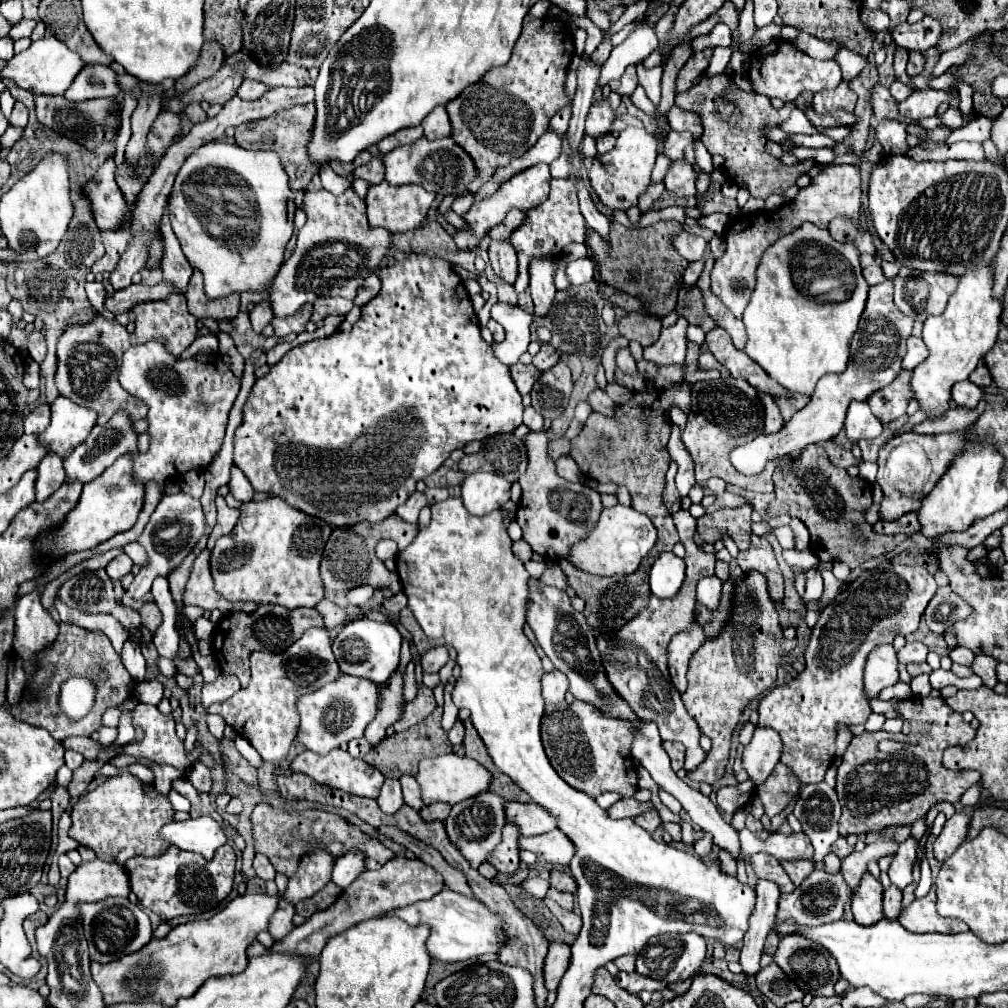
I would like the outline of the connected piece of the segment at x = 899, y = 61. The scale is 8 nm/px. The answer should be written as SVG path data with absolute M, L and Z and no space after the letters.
M898 47L893 62L896 79L902 81L903 83L906 83L906 85L908 85L912 89L912 92L916 92L918 90L911 83L910 77L907 75L906 72L907 63L908 63L908 52Z

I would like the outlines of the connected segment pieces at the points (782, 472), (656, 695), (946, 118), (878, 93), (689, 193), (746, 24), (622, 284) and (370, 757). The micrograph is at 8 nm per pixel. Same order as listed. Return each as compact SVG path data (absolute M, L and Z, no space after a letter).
M808 445L794 463L776 465L772 479L776 485L776 499L768 505L768 517L772 519L780 513L788 513L790 517L802 519L810 531L810 549L818 555L820 561L846 561L852 569L856 569L864 561L892 551L906 539L906 535L876 535L872 531L872 525L864 521L864 511L872 505L872 485L860 477L850 477L846 469L832 465L820 445Z
M678 511L672 515L680 542L685 547L684 561L686 564L685 579L676 597L672 599L660 599L650 595L650 603L646 609L642 609L636 617L632 617L624 627L620 627L614 635L596 635L596 645L602 655L604 673L614 687L614 691L630 705L630 709L638 715L642 721L656 721L660 729L662 739L680 741L686 747L686 765L684 769L690 773L706 759L706 753L700 747L700 731L698 725L694 725L694 719L684 709L684 703L680 699L680 693L674 691L674 685L670 683L668 667L666 667L666 647L672 639L672 635L688 631L688 627L694 623L696 613L696 583L702 577L714 575L716 557L708 555L698 549L694 541L696 533L696 519L688 511Z
M948 109L944 115L942 115L942 121L946 127L950 129L960 129L962 127L962 117L960 117L960 109Z
M876 85L872 89L872 109L874 109L874 119L878 123L884 121L884 119L892 119L892 121L900 121L900 123L906 123L906 125L918 125L918 121L902 117L898 113L898 101L882 85Z
M686 159L674 161L668 175L666 175L666 189L680 195L680 197L694 197L696 195L696 179L698 173Z
M746 1L746 7L742 11L742 17L740 17L740 43L752 39L754 31L756 31L756 25L754 25L754 19L752 19L752 1Z
M660 221L660 223L650 225L646 229L640 229L640 231L638 229L626 229L624 225L612 223L610 225L612 247L608 247L602 241L602 237L596 231L592 231L588 235L588 247L594 251L594 255L596 255L594 259L600 265L600 279L610 287L616 287L616 289L620 289L628 295L642 299L644 307L650 313L654 313L656 317L666 317L678 303L678 291L680 291L680 285L682 285L682 275L688 267L688 261L682 255L678 255L678 251L674 251L674 247L672 247L672 233L676 233L680 229L682 229L680 223L676 223L676 221Z
M436 707L432 715L428 715L422 723L416 723L414 727L410 727L408 731L404 733L396 733L392 737L386 737L382 739L382 743L378 743L376 747L372 747L364 761L378 767L382 771L384 777L390 777L390 779L400 779L402 775L414 775L418 773L418 763L422 759L422 749L424 749L424 755L426 757L436 757L436 755L448 755L454 751L454 747L450 745L448 741L448 733L440 727L440 719L442 719L442 709Z

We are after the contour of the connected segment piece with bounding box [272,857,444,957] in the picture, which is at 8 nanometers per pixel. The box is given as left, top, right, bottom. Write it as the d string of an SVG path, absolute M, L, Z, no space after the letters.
M394 857L380 871L364 871L358 879L354 879L354 883L350 883L350 887L346 887L346 891L338 897L338 901L332 907L314 913L304 925L294 927L290 935L286 935L280 943L272 947L272 951L292 951L292 953L304 953L304 955L318 957L322 947L332 935L338 935L360 921L384 915L392 909L406 907L422 899L430 899L442 889L444 889L442 875L434 871L432 867L428 867L426 863L422 863L420 859Z

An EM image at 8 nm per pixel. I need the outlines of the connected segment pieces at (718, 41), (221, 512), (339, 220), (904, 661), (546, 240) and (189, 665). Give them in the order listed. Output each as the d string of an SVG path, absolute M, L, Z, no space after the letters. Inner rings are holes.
M718 23L708 35L700 35L700 37L692 39L690 47L692 47L694 53L698 53L698 51L702 51L706 47L710 47L710 49L714 49L714 47L730 47L730 41L732 41L730 37L732 37L732 31L726 25Z
M216 497L216 509L218 509L218 523L216 523L216 527L214 527L214 531L212 531L210 539L208 539L208 549L212 549L220 537L228 535L234 529L238 517L240 517L240 511L230 509L226 505L224 497Z
M324 189L304 195L304 211L308 215L306 225L298 233L298 243L292 257L280 267L270 287L270 307L274 317L288 317L306 303L314 303L318 297L338 295L354 299L362 279L372 275L382 265L390 249L390 233L382 229L370 229L366 223L366 203L352 189L344 195L332 195ZM330 245L344 245L344 255L334 255L334 261L320 261L320 249Z
M912 641L912 643L906 643L906 645L896 653L900 679L903 682L910 684L911 681L911 677L906 671L906 665L908 665L908 663L922 663L922 661L926 661L926 659L924 659L924 649L928 651L928 647L926 647L924 643Z
M574 177L568 179L552 179L550 195L546 203L538 205L536 211L526 211L526 223L520 227L520 231L514 231L512 245L518 253L518 279L514 283L514 289L522 293L528 287L528 267L532 259L554 259L562 255L562 249L570 243L584 243L586 239L586 221L578 209L578 181Z
M174 657L174 663L176 663L176 667L182 669L182 673L186 673L186 675L196 675L196 673L200 673L200 667L198 667L198 663L196 663L192 657L182 659L182 663L180 663L178 657Z

